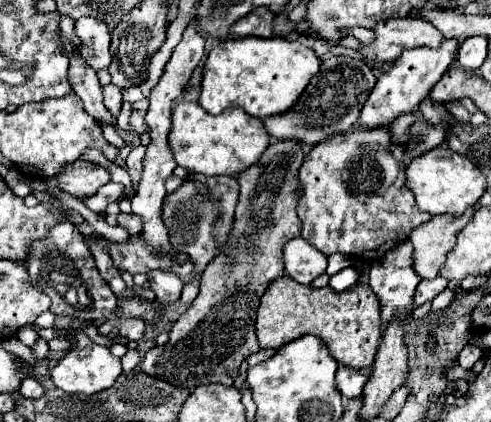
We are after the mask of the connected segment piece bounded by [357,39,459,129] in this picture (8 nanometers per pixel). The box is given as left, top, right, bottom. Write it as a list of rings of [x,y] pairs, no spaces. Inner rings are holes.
[[[445,39],[437,49],[407,49],[399,59],[393,61],[391,69],[381,73],[377,79],[377,85],[373,87],[373,93],[369,95],[363,111],[361,121],[357,129],[375,129],[375,127],[387,127],[393,123],[399,115],[411,113],[417,109],[417,105],[429,97],[433,85],[443,77],[443,73],[449,69],[459,41],[457,39]]]

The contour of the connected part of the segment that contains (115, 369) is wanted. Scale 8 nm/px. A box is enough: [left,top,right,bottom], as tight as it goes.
[51,331,121,395]

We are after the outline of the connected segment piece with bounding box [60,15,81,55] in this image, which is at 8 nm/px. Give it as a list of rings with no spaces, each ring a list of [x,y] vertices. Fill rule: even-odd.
[[[61,15],[60,19],[60,31],[61,35],[66,39],[69,39],[75,45],[75,52],[79,55],[79,49],[81,48],[81,40],[75,35],[75,21],[67,15]]]

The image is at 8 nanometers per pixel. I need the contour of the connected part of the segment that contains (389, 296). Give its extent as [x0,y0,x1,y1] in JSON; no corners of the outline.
[367,241,421,329]

